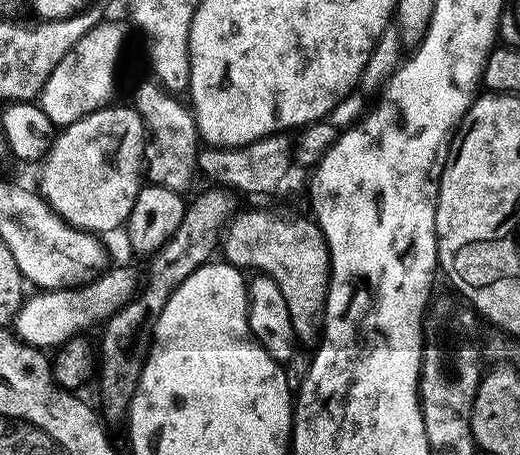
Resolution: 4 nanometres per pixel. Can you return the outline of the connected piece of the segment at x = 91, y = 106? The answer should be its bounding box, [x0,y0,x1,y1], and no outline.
[38,20,129,127]

